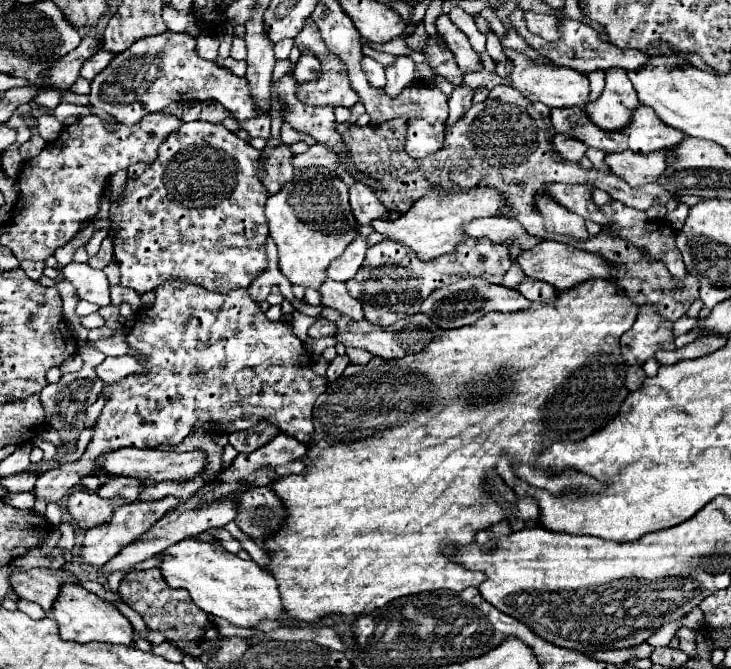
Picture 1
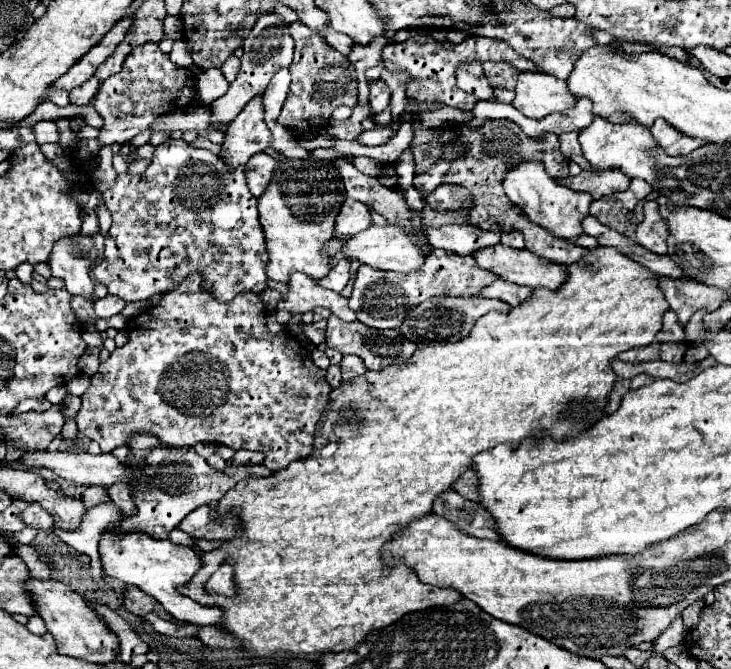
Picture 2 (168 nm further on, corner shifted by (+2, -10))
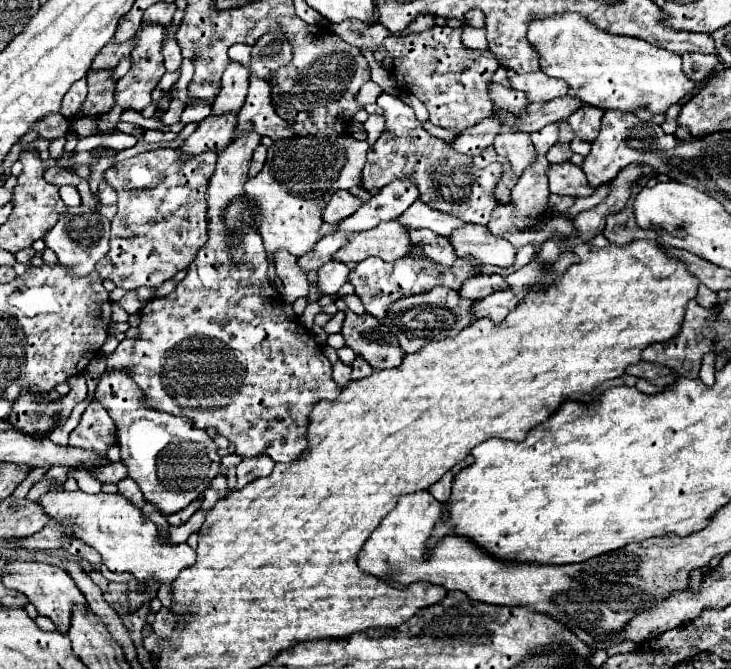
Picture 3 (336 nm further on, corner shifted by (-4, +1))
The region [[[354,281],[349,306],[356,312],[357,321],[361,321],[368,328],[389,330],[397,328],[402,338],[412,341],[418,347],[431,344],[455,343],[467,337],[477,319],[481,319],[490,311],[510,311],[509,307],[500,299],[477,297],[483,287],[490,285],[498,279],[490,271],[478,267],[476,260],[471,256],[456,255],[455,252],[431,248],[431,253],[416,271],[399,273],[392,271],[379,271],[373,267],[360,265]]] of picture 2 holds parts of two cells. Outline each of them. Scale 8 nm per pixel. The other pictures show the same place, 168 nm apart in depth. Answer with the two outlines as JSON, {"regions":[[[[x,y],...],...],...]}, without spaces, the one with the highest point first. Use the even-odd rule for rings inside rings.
{"regions":[[[[433,248],[416,271],[409,273],[379,271],[362,264],[357,273],[349,306],[356,312],[357,321],[361,321],[368,328],[379,330],[399,327],[407,313],[427,299],[436,296],[464,298],[478,296],[483,287],[498,279],[494,273],[478,267],[476,260],[471,256],[456,255],[455,252]]],[[[436,296],[427,301],[423,301],[416,307],[412,308],[407,313],[404,322],[397,327],[402,338],[412,341],[418,347],[431,344],[455,343],[460,339],[467,337],[477,319],[481,319],[490,311],[510,311],[509,307],[500,299],[489,299],[477,296],[470,297],[451,297],[451,296]]]]}

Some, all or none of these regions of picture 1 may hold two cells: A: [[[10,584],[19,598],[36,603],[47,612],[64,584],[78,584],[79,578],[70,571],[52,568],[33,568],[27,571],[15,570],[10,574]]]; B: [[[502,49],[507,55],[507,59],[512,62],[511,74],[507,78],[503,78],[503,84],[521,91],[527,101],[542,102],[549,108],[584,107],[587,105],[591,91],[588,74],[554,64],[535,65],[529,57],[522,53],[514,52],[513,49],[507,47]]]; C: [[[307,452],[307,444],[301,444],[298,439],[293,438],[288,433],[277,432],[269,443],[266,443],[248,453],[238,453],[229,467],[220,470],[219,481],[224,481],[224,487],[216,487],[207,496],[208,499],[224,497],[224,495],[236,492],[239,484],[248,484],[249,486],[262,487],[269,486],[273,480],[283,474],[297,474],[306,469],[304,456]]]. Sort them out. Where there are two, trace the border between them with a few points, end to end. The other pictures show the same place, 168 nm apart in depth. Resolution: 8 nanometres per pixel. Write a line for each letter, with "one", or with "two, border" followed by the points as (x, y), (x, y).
A: one
B: one
C: one

